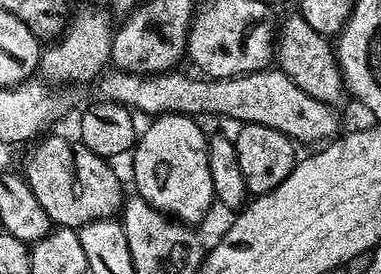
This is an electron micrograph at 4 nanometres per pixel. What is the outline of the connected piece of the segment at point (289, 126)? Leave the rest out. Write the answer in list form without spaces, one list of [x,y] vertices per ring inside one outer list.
[[[278,68],[255,70],[253,74],[240,74],[236,78],[191,78],[188,74],[180,74],[179,69],[162,74],[131,74],[128,70],[117,69],[113,69],[111,73],[105,73],[99,79],[100,90],[104,93],[101,95],[107,101],[116,102],[133,111],[145,110],[148,116],[169,112],[189,116],[225,114],[226,117],[233,118],[236,124],[253,122],[266,128],[274,128],[296,144],[320,144],[331,139],[341,129],[340,122],[336,119],[337,111],[333,107],[302,92],[302,88],[298,88],[298,84],[294,84],[294,80],[290,80]]]

